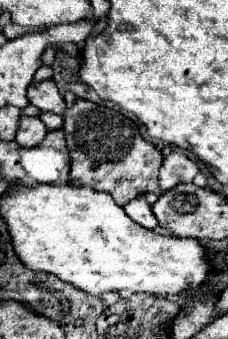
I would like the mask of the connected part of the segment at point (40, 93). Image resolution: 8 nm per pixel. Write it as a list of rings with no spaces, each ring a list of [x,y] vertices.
[[[52,79],[48,81],[32,81],[28,87],[28,101],[38,107],[40,111],[50,111],[56,115],[62,115],[66,109],[64,97],[60,95],[56,83]]]

